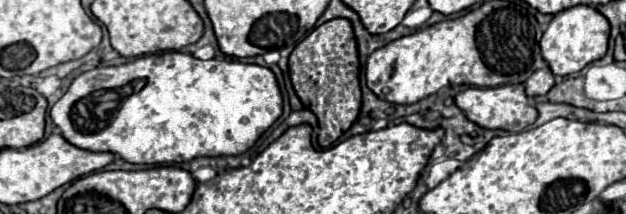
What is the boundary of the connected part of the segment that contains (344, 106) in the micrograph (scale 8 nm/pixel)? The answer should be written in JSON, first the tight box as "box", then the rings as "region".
{"box":[290,18,360,146],"region":[[[334,18],[314,28],[290,54],[290,80],[306,108],[318,116],[318,144],[332,146],[356,120],[360,112],[360,62],[352,24]]]}

